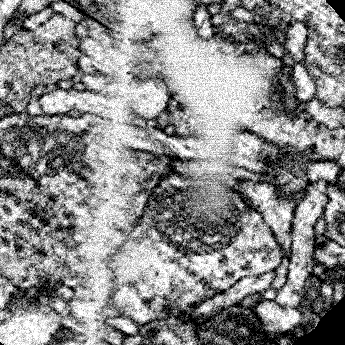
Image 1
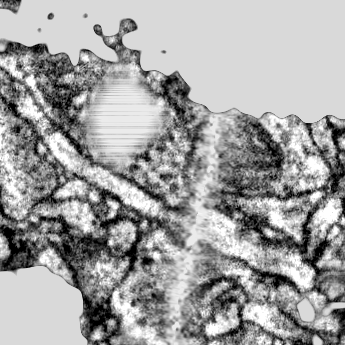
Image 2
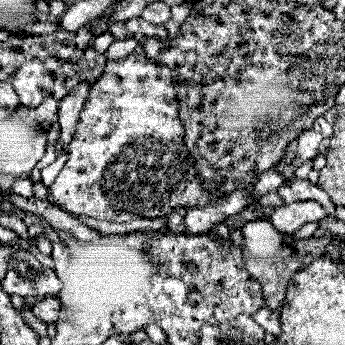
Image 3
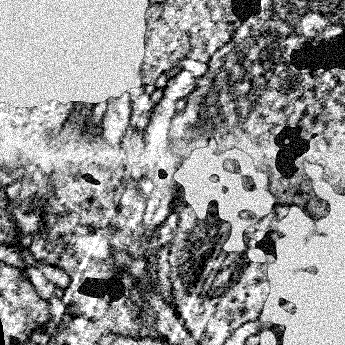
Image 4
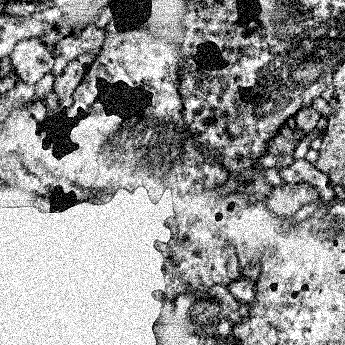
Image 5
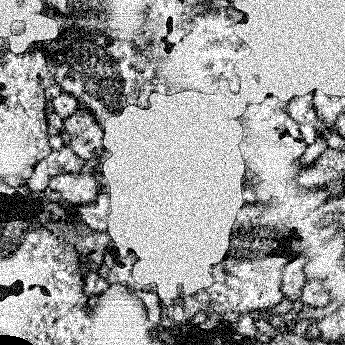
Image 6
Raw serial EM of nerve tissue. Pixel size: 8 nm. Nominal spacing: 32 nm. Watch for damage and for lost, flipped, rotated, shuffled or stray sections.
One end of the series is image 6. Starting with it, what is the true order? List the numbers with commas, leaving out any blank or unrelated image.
6, 5, 3, 4, 1, 2

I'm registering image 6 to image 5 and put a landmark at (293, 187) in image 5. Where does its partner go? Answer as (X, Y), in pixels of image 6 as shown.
(73, 174)

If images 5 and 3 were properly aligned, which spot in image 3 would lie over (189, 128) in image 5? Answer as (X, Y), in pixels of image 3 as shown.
(191, 151)

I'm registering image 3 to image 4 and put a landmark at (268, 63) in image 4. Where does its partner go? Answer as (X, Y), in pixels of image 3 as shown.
(311, 56)

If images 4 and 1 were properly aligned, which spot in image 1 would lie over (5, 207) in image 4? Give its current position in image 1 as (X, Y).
(258, 15)

